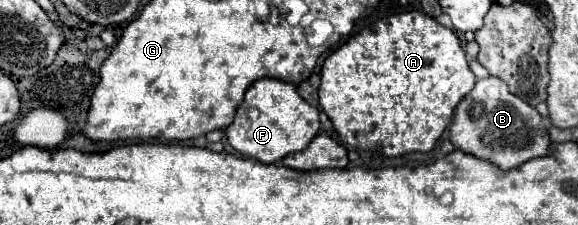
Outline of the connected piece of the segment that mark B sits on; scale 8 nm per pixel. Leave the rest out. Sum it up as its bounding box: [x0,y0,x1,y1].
[450,77,552,171]

